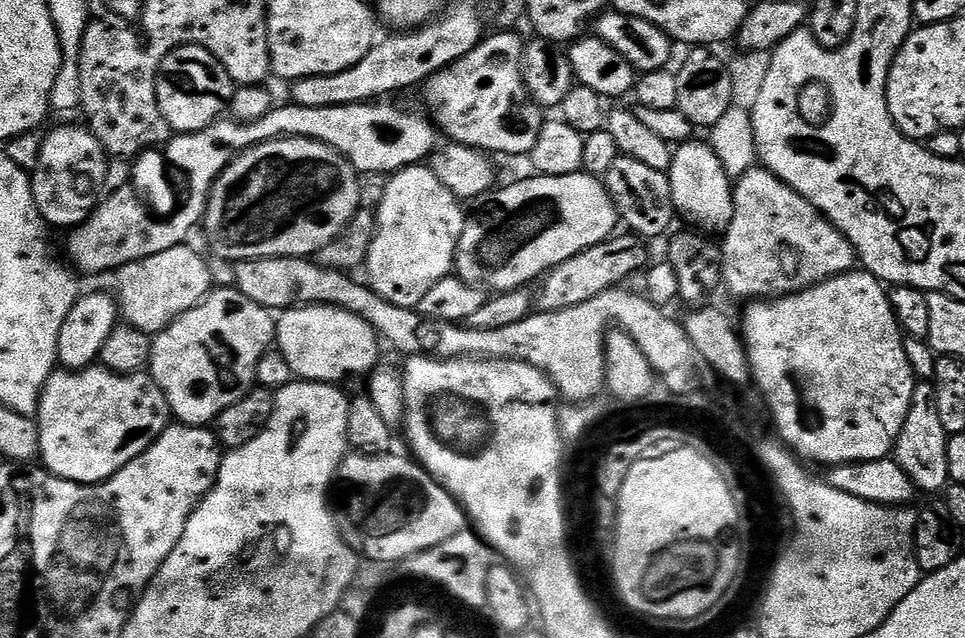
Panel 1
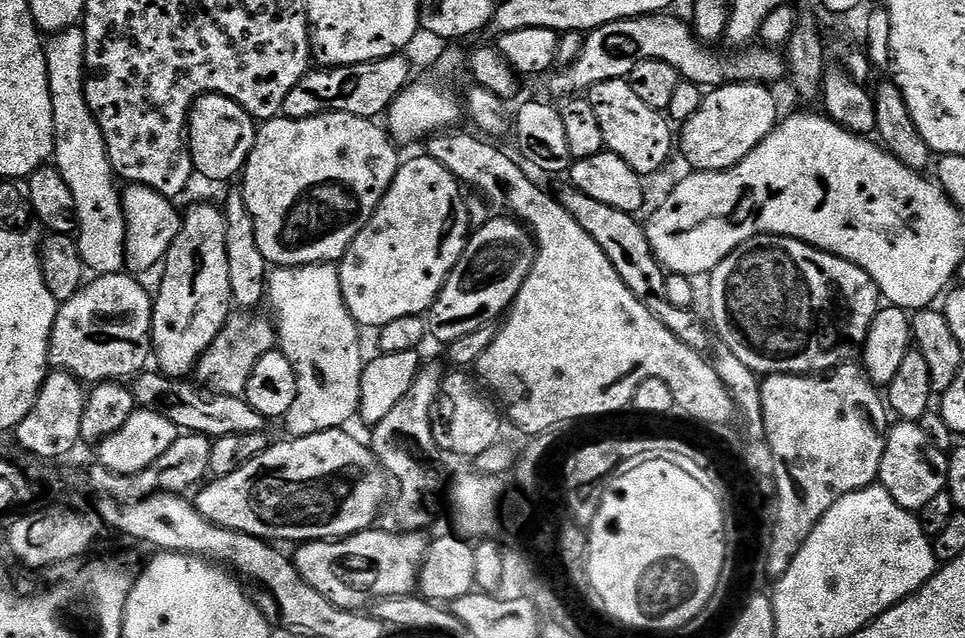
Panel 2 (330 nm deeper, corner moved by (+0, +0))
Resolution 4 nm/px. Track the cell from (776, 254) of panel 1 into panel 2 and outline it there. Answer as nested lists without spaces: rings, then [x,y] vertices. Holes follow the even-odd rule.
[[[756,236],[750,242],[738,246],[738,250],[730,253],[710,273],[708,282],[708,308],[712,311],[710,324],[718,337],[719,343],[727,346],[730,354],[734,354],[734,358],[738,358],[738,362],[742,362],[742,366],[754,370],[761,377],[777,376],[778,374],[794,374],[795,376],[827,374],[833,368],[838,368],[841,364],[851,361],[853,359],[852,351],[855,348],[857,351],[863,345],[865,338],[868,337],[868,331],[874,322],[876,313],[882,307],[882,297],[878,286],[870,278],[870,274],[866,274],[866,270],[854,266],[850,261],[843,260],[840,256],[824,252],[821,248],[815,248],[809,244],[803,244],[801,240],[795,240],[789,236]]]

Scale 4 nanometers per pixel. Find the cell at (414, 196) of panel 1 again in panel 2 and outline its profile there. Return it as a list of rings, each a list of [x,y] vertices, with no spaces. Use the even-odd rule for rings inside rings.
[[[421,154],[401,163],[374,214],[338,262],[342,298],[361,329],[379,330],[394,322],[394,318],[424,316],[427,313],[468,243],[470,217],[465,208],[465,197],[460,197],[460,191],[460,181],[433,156]]]

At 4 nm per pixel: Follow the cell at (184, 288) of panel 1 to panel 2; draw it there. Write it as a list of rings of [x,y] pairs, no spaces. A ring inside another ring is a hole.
[[[127,271],[111,272],[89,279],[72,298],[56,310],[54,326],[48,343],[48,363],[53,369],[68,372],[88,386],[105,382],[120,382],[135,377],[149,367],[154,356],[152,347],[152,306],[154,296],[139,284],[135,275]]]

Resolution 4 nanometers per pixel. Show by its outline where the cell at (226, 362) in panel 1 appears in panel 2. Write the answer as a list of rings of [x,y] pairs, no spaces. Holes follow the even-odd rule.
[[[196,204],[192,208],[189,216],[185,215],[180,221],[180,229],[174,238],[174,242],[170,246],[170,250],[165,254],[162,261],[162,269],[164,268],[164,281],[160,284],[160,289],[155,289],[154,303],[152,306],[152,347],[154,349],[154,360],[158,365],[159,371],[163,375],[173,378],[184,378],[195,369],[200,355],[206,351],[214,342],[214,338],[218,338],[218,334],[222,330],[222,326],[230,315],[230,265],[226,262],[226,226],[224,225],[224,213],[219,207],[216,208],[212,204]]]

